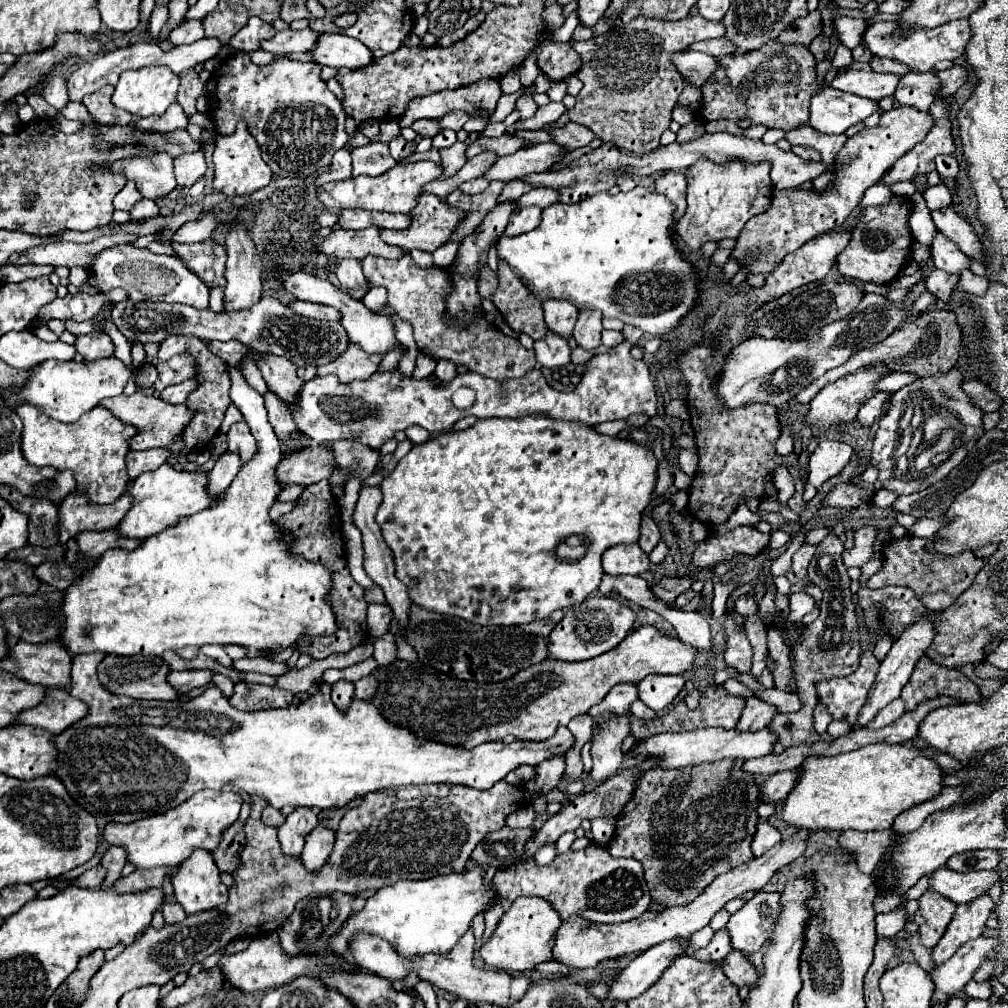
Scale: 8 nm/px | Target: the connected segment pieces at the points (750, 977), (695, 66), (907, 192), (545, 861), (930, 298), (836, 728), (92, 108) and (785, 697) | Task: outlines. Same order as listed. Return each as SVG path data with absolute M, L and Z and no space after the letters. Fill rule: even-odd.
M731 951L725 957L725 967L723 973L731 979L731 983L735 983L737 987L747 987L753 989L757 987L759 981L759 973L757 969L747 961L747 957L741 951Z
M677 51L677 53L673 53L671 63L677 67L677 71L685 79L685 83L693 83L699 87L711 79L711 73L717 67L715 57L707 57L705 53L697 53L697 51L695 53Z
M913 181L894 183L890 189L893 194L904 197L910 197L917 191Z
M545 845L541 847L537 853L535 853L535 859L537 859L537 865L549 865L553 859L555 859L555 845Z
M925 291L925 293L921 293L915 301L911 301L909 311L911 311L911 315L919 315L919 313L923 313L931 303L935 303L935 295L931 295L929 291Z
M833 720L827 729L827 733L833 738L839 738L848 735L850 732L850 725L846 721Z
M107 85L107 87L99 89L97 93L91 93L89 97L85 97L83 105L89 109L91 117L99 125L131 125L133 117L127 111L117 109L111 103L111 95L113 95L113 87Z
M735 673L735 679L739 679L745 687L749 687L755 693L757 699L769 701L781 713L795 713L795 711L801 709L801 701L797 699L795 693L787 693L787 691L781 691L781 689L767 689L751 673Z

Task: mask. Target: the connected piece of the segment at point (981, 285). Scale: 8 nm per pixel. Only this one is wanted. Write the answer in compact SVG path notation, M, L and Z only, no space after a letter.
M965 269L965 273L961 273L961 279L957 283L959 289L975 295L983 295L987 291L987 285L989 285L989 279L975 275L971 269Z

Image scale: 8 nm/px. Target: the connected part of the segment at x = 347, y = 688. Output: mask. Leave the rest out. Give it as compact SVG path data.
M339 680L337 683L334 683L331 686L331 699L341 711L345 711L349 705L351 705L351 701L354 698L354 684L345 681Z

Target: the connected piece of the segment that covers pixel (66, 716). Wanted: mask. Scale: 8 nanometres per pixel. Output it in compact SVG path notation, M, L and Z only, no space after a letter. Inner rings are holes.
M55 687L55 689L49 689L47 693L49 697L41 701L37 707L21 711L17 715L17 723L41 727L51 735L55 735L87 715L87 705L71 697L67 689Z

